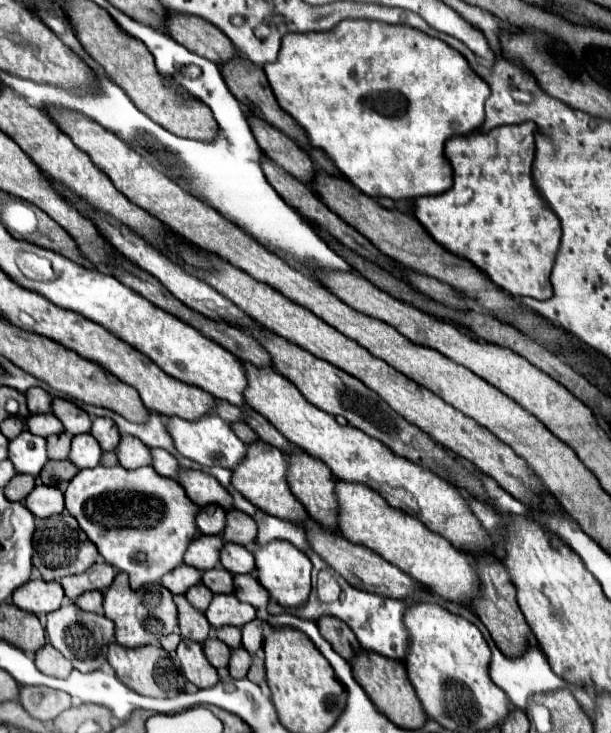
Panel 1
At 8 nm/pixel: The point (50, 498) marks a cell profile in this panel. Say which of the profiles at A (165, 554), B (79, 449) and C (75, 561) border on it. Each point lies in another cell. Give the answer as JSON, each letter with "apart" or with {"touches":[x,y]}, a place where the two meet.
{"A":{"touches":[64,503]},"B":"apart","C":{"touches":[50,516]}}

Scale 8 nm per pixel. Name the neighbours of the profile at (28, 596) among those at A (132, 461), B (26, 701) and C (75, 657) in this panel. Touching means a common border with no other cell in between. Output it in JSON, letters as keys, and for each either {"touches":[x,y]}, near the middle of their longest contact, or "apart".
{"A":"apart","B":"apart","C":{"touches":[57,609]}}

